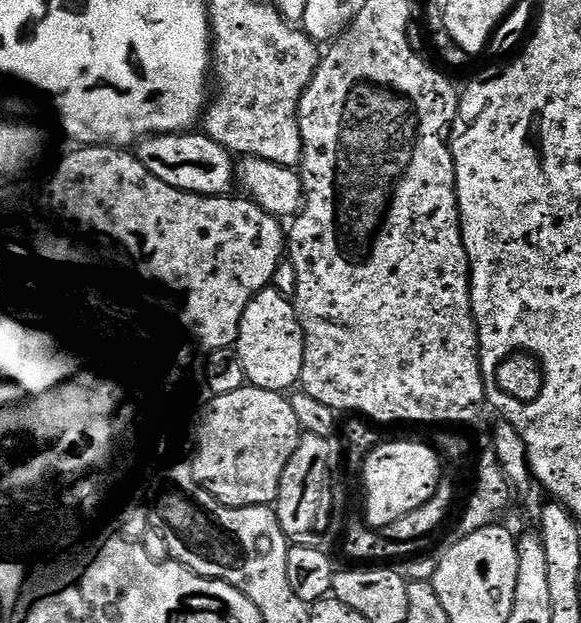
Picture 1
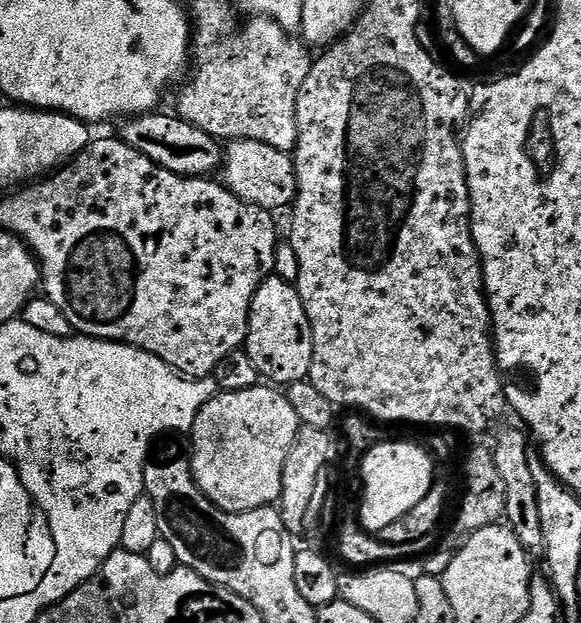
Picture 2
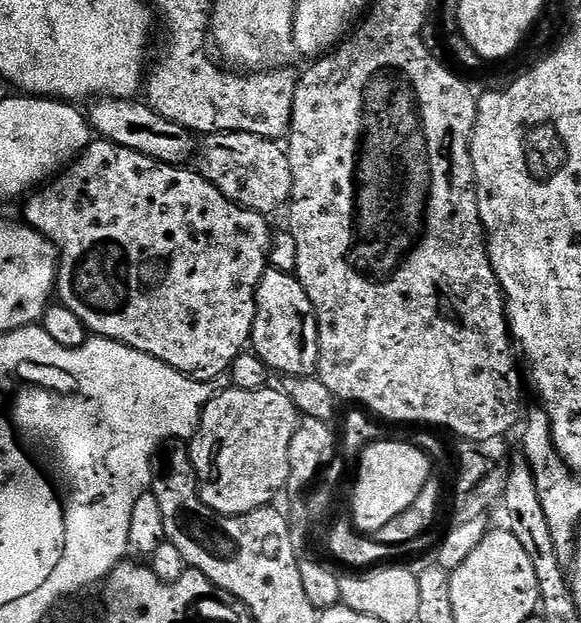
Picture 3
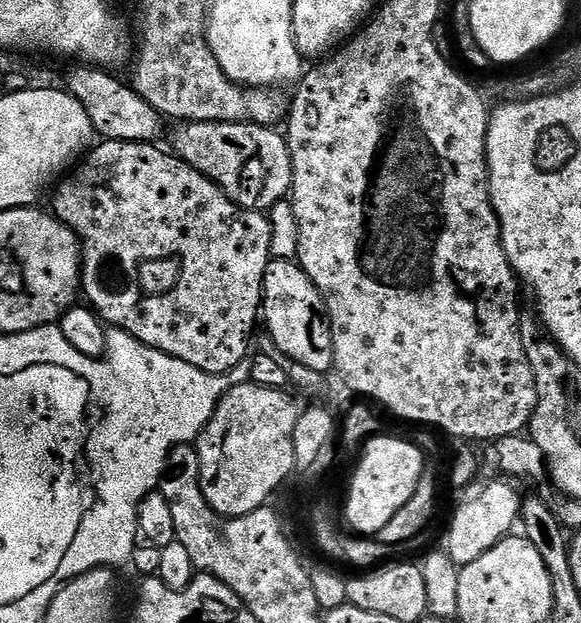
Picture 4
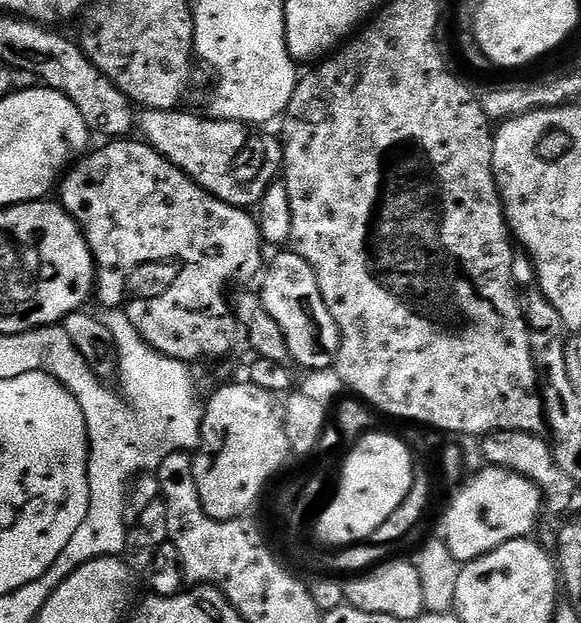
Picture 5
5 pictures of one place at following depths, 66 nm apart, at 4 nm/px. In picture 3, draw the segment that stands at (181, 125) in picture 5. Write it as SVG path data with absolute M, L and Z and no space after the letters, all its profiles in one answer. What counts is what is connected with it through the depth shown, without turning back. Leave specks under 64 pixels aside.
M218 132L207 137L208 145L203 145L202 156L208 159L210 167L216 171L214 183L228 199L239 204L242 208L253 208L255 212L272 214L275 208L289 203L292 198L292 166L283 143L268 139L254 133Z

